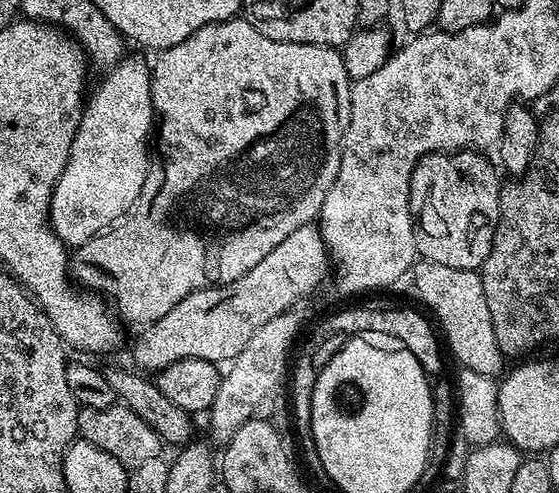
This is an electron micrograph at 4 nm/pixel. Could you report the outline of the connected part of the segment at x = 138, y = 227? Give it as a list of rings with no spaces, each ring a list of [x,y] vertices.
[[[243,16],[206,24],[198,28],[198,32],[182,40],[182,44],[174,44],[170,48],[159,51],[155,58],[156,63],[153,61],[150,66],[152,108],[158,119],[160,154],[164,157],[164,183],[160,186],[156,207],[141,218],[129,217],[121,221],[118,228],[109,228],[102,234],[94,235],[88,242],[75,247],[70,254],[71,277],[81,287],[107,299],[114,307],[115,313],[125,323],[126,321],[140,322],[139,324],[156,322],[162,316],[166,316],[168,311],[164,298],[172,302],[186,300],[190,292],[207,286],[224,286],[227,282],[246,276],[246,272],[250,272],[250,268],[254,268],[258,260],[274,252],[274,248],[278,248],[278,244],[282,244],[282,240],[286,240],[290,232],[309,225],[319,215],[322,204],[326,200],[326,192],[330,192],[338,176],[340,147],[344,145],[344,133],[350,120],[350,104],[352,103],[352,82],[346,72],[344,55],[337,47],[270,40],[262,36],[258,28],[254,28],[254,24],[250,24]]]

